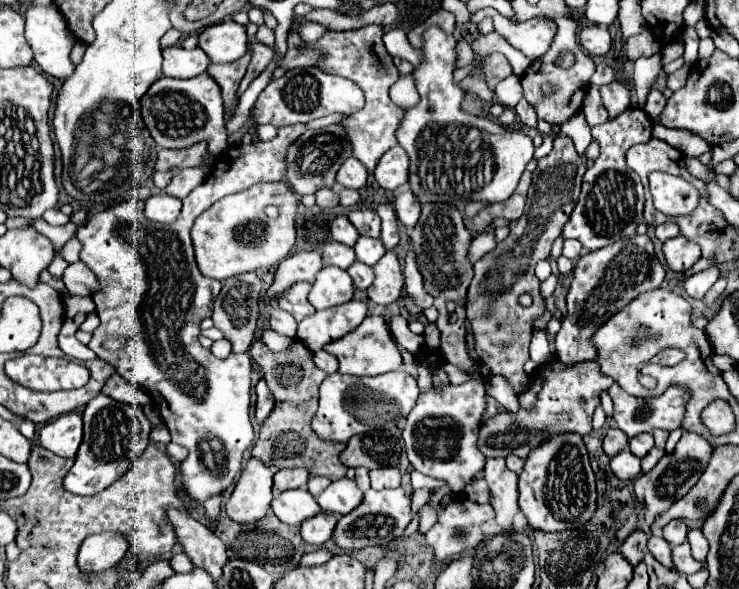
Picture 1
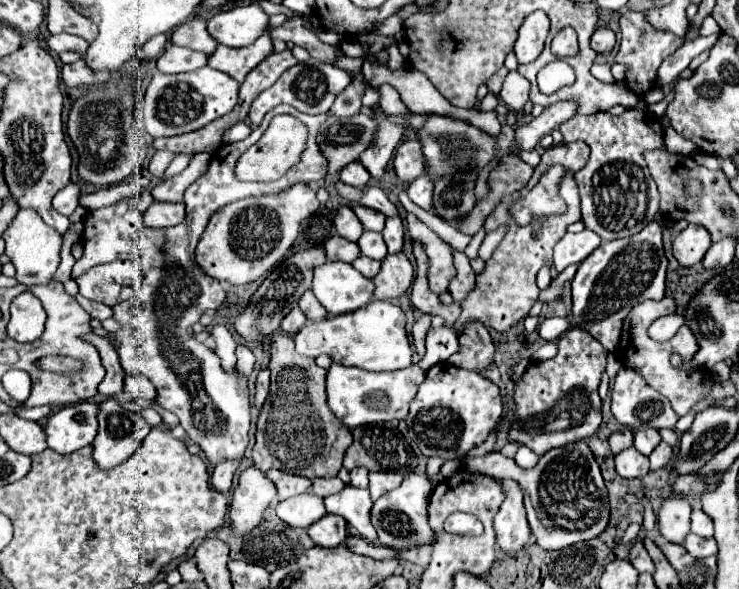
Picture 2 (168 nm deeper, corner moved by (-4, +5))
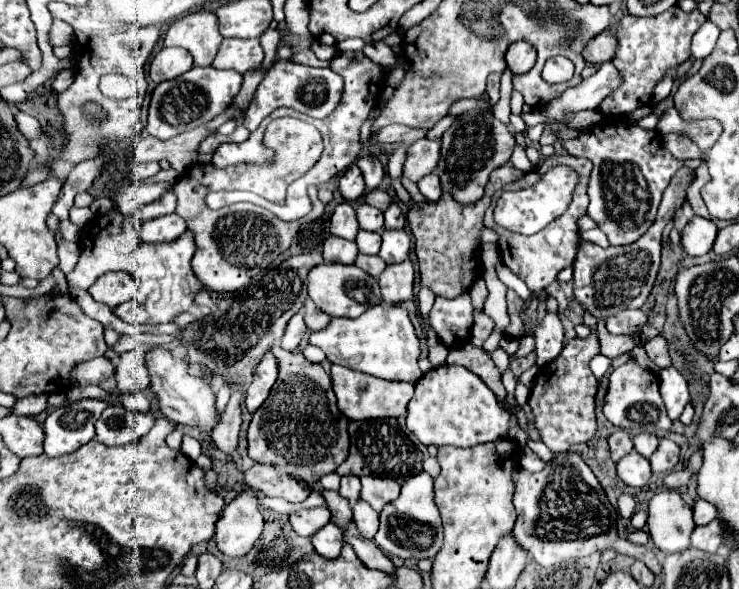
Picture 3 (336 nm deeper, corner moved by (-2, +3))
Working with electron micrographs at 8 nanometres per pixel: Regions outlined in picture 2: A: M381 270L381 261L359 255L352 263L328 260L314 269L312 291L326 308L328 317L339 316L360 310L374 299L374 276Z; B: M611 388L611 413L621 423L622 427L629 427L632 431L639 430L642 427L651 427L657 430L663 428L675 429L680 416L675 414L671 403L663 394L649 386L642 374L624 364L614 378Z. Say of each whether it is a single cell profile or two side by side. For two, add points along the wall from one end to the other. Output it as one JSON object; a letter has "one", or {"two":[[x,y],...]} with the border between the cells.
{"A":{"two":[[352,263],[358,271],[371,279]]},"B":"one"}

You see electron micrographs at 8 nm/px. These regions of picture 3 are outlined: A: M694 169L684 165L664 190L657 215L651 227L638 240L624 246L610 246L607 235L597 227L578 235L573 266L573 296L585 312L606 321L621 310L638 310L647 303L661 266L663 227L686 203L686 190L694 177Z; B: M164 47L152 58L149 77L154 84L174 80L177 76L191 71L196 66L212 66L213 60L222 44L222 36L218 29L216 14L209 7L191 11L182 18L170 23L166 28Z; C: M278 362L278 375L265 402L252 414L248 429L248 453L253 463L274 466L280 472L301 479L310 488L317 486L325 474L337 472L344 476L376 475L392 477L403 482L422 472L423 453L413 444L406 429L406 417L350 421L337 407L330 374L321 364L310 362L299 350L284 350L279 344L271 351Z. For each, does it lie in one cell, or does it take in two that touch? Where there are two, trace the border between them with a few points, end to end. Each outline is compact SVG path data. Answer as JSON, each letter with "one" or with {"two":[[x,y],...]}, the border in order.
{"A":{"two":[[609,246],[584,242],[577,251]]},"B":{"two":[[164,47],[178,46],[184,48],[190,54],[194,64]]},"C":{"two":[[350,421],[347,426],[349,437],[348,453],[336,470]]}}

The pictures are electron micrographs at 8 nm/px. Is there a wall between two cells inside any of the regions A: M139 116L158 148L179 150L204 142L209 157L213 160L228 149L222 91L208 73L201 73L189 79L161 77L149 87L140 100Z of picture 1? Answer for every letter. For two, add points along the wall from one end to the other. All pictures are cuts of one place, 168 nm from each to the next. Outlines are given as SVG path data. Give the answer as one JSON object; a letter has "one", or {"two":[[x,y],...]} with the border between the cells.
{"A":"one"}

